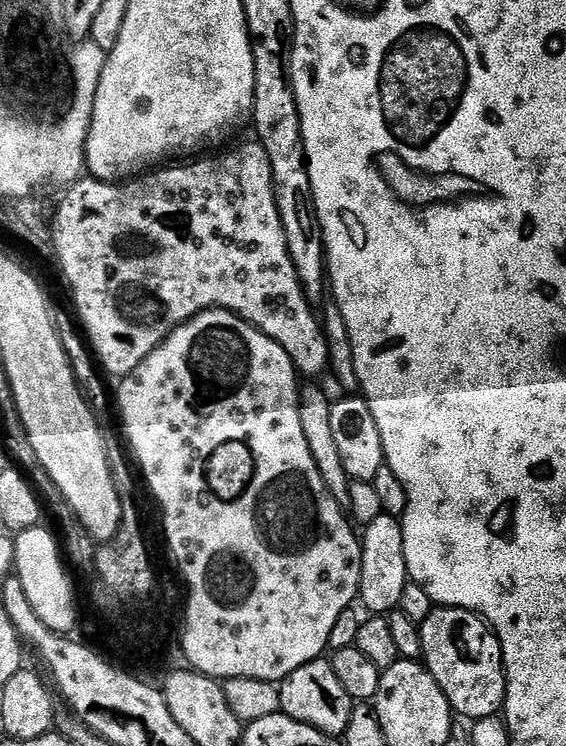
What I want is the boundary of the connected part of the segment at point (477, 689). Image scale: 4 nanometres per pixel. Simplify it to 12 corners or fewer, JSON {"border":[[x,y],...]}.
{"border":[[433,607],[422,663],[468,722],[504,707],[504,655],[487,620]]}

